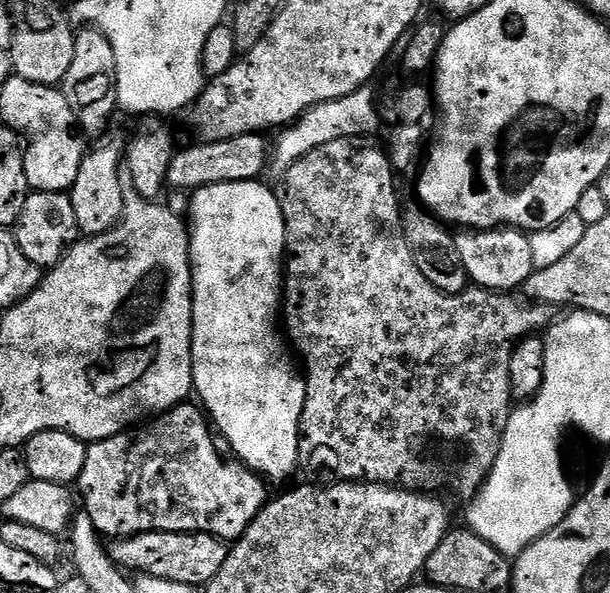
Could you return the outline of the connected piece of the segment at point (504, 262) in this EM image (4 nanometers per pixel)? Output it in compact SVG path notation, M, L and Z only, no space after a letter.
M499 227L489 231L467 230L459 235L462 236L457 236L454 244L460 253L460 261L464 261L467 280L473 286L483 287L485 291L514 293L536 269L530 235L517 227Z

